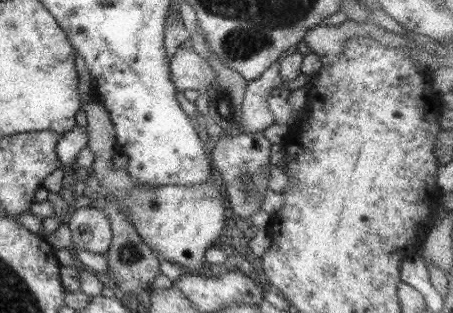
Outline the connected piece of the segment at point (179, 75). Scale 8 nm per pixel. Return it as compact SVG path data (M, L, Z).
M181 45L170 60L170 75L176 90L205 92L215 82L216 70L191 46Z

